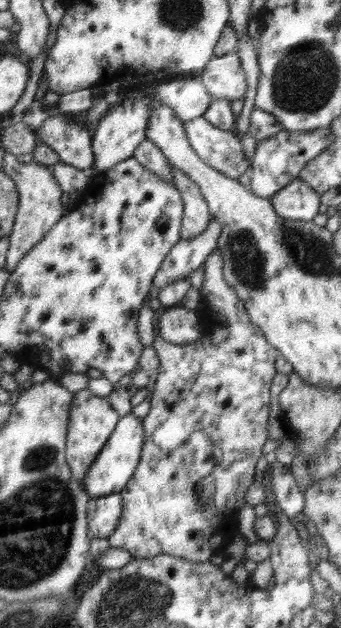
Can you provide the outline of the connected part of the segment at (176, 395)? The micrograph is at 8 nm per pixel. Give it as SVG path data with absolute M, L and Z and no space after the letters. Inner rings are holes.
M214 249L210 256L203 264L204 282L202 282L202 290L200 297L204 310L202 310L201 322L204 323L203 335L197 340L192 341L189 345L174 344L166 342L159 333L155 333L156 337L153 341L153 347L159 358L158 376L154 384L154 391L148 397L151 404L149 413L141 419L144 426L144 442L139 458L138 466L128 481L128 484L119 492L122 497L122 512L112 534L107 538L109 546L112 548L123 548L130 552L134 559L149 559L159 554L168 554L183 559L193 560L196 562L210 561L214 555L224 554L225 546L232 540L238 531L238 513L240 508L245 504L244 493L246 489L255 482L254 475L256 472L256 462L263 455L262 447L268 442L268 421L270 406L270 387L277 371L275 370L275 362L279 357L279 352L264 338L261 330L250 320L246 307L236 296L236 292L226 283L223 276L223 258L218 249Z

